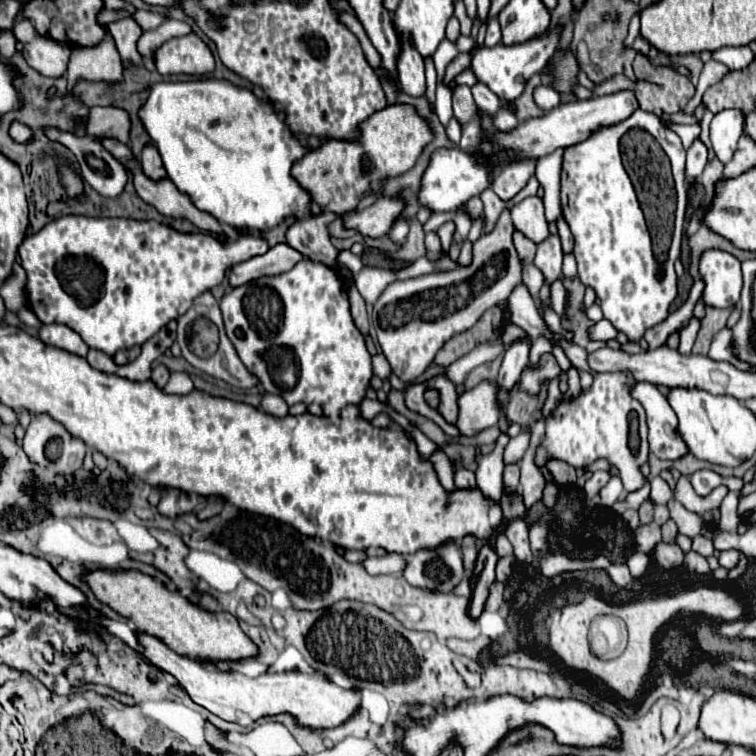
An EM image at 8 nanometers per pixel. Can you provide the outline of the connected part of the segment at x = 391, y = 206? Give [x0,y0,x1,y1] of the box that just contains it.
[342,194,406,238]

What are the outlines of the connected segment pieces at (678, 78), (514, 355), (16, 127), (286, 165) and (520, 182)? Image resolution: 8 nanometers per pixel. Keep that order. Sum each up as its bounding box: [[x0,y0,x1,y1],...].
[[634,56,694,116],[498,336,532,406],[8,120,34,144],[140,80,314,230],[492,160,536,200]]

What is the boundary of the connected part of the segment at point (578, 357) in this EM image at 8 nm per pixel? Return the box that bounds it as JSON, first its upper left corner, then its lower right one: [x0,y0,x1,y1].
[560,340,596,374]

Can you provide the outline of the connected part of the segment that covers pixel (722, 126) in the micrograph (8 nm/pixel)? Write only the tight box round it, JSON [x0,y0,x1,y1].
[710,110,744,164]

